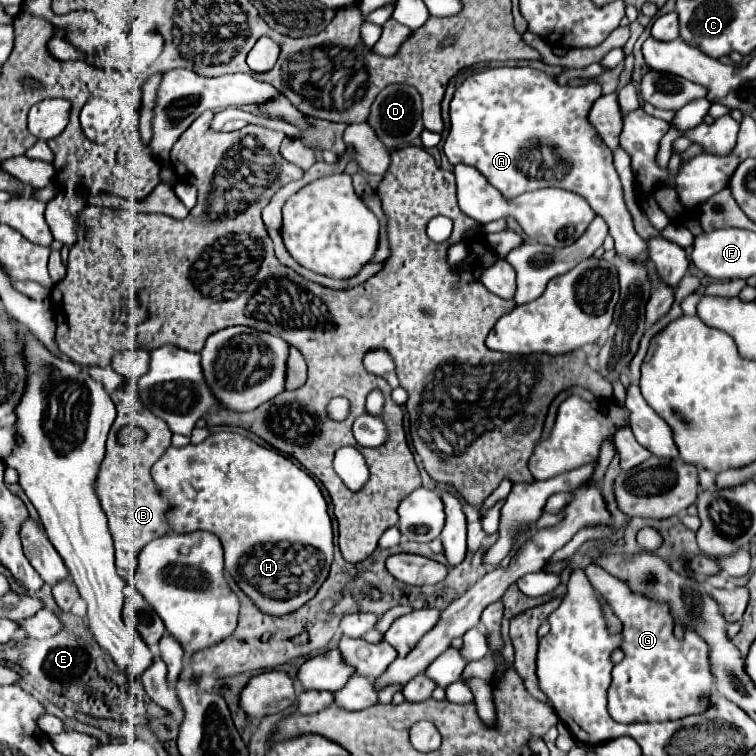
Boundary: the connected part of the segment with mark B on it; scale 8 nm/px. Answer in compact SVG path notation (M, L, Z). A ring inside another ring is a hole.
M117 390L111 398L117 408L117 420L113 422L113 428L107 438L107 452L105 452L105 460L101 462L101 468L99 468L99 474L95 480L95 492L97 492L99 504L105 512L105 516L109 520L109 532L115 542L115 564L119 568L127 570L127 574L131 574L135 570L135 558L141 552L141 548L147 542L167 534L165 500L159 498L149 470L169 448L171 430L167 428L167 424L161 418L157 418L153 412L149 412L143 406L143 402L139 400L139 396L135 392ZM125 426L143 428L147 432L147 438L143 442L129 444L129 446L117 444L115 434L117 434L117 430L121 430Z

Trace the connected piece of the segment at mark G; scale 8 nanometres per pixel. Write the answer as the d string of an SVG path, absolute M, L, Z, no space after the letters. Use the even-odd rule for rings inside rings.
M591 562L585 572L593 588L609 602L615 616L623 622L621 650L625 658L613 668L613 680L607 690L611 718L621 724L663 722L693 716L709 708L713 672L705 640L689 626L683 626L683 636L677 638L677 622L669 606L633 592L623 580L617 580L601 566Z

